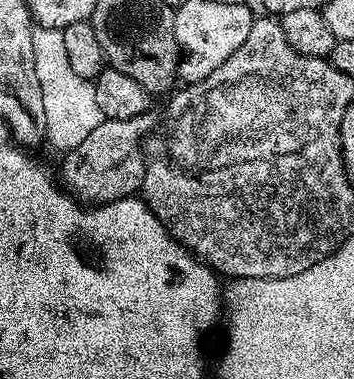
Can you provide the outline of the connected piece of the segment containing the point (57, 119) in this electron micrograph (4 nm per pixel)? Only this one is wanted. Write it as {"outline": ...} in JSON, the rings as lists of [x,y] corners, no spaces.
{"outline":[[[35,25],[31,30],[33,63],[37,71],[37,83],[41,87],[41,99],[45,103],[47,141],[58,151],[77,147],[77,143],[81,143],[89,131],[95,130],[105,120],[101,107],[97,107],[94,84],[77,75],[69,63],[62,33],[61,29],[44,25]]]}

